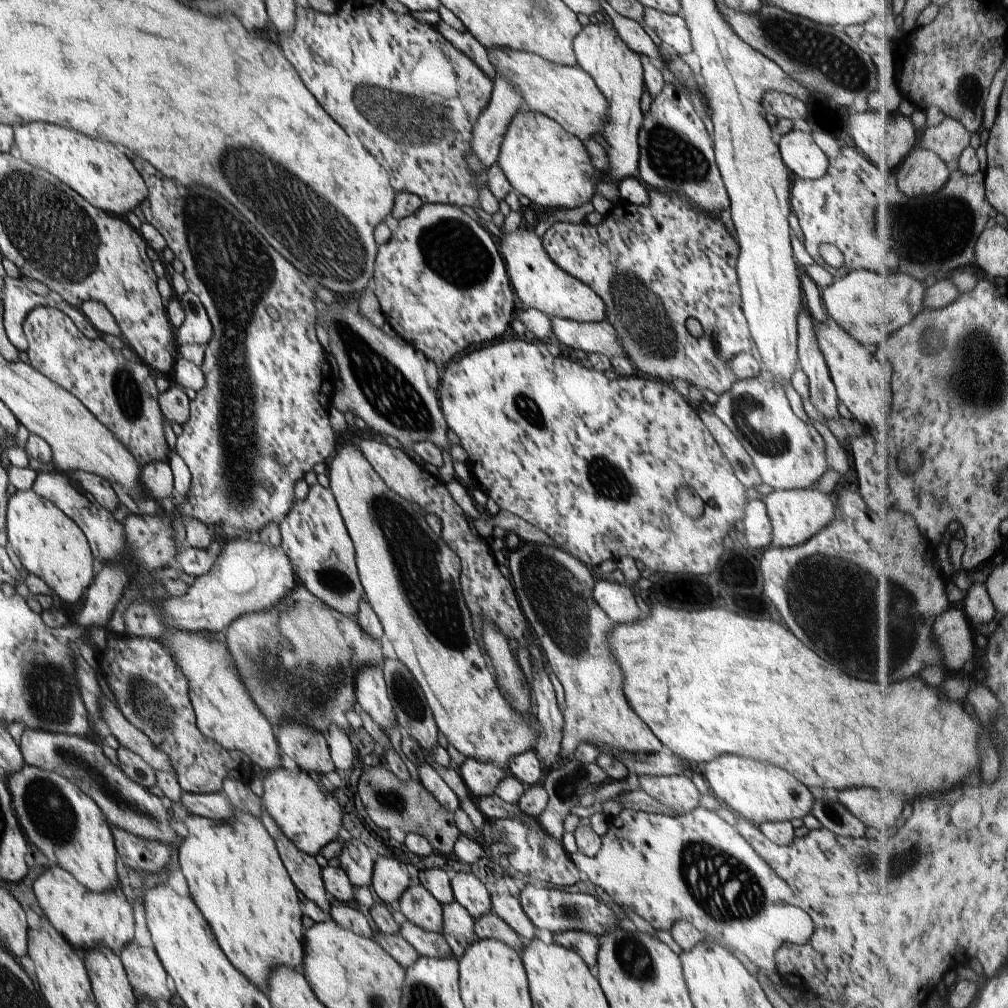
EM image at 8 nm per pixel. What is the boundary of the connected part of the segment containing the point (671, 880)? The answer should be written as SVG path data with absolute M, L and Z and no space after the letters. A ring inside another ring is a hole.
M698 806L685 815L665 815L646 811L633 811L632 809L622 809L618 816L607 817L607 826L608 831L601 836L601 847L596 853L596 856L589 857L580 852L569 853L568 855L571 861L578 867L583 878L590 880L594 886L604 888L606 894L612 898L616 905L634 910L638 916L642 916L655 930L670 930L671 926L674 925L676 921L691 922L704 934L705 938L710 936L731 952L739 950L746 954L762 972L766 972L772 982L778 979L778 975L775 973L776 951L785 942L803 945L807 943L812 934L814 934L814 922L812 918L809 917L809 914L799 907L792 906L792 904L784 904L784 892L786 892L786 888L788 888L788 883L784 882L778 874L774 874L774 872L770 870L770 866L766 864L766 861L753 849L753 846L736 830L736 828L728 824L726 820L722 819L714 811Z

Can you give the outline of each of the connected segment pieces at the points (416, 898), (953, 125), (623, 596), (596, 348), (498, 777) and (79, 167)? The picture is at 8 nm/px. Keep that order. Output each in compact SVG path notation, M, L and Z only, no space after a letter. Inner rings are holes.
M422 885L409 886L395 906L412 924L433 933L443 929L443 906Z
M948 117L942 124L928 127L922 133L922 146L934 150L954 168L961 164L964 151L972 144L973 132L954 117Z
M598 577L593 588L593 597L614 624L635 623L642 617L632 590L626 584L612 581Z
M560 317L550 318L554 342L562 347L586 353L598 353L608 358L628 357L616 329L608 320L599 323L579 323Z
M466 759L458 772L465 786L481 797L493 795L496 787L508 776L508 771L496 763L476 759Z
M48 122L17 125L14 130L14 152L21 159L56 176L95 208L122 217L144 202L148 188L142 176L114 144Z

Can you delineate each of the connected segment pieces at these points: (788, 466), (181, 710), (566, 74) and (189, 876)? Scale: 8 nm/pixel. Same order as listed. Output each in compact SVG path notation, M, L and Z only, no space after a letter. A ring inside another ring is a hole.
M765 367L760 374L749 379L738 379L730 390L723 392L713 406L716 416L732 431L740 444L751 456L762 480L775 491L784 489L807 489L814 486L829 468L825 440L810 423L801 421L794 414L780 381Z
M113 631L106 633L105 638L105 641L107 642L105 647L103 649L94 650L95 658L97 660L96 670L103 675L107 686L109 686L112 694L114 695L120 712L125 715L126 720L128 720L130 724L133 724L138 730L141 730L156 748L159 748L162 752L165 752L168 755L171 765L174 768L174 776L183 791L188 791L189 793L222 793L225 778L235 778L241 780L243 783L248 783L252 777L254 777L253 765L246 753L243 753L242 751L229 751L227 748L219 745L215 740L205 737L200 732L200 729L197 727L197 716L195 715L192 703L190 702L190 687L187 678L182 674L179 666L174 662L172 655L169 653L168 648L166 648L162 642L153 638L148 639L128 634L117 634Z
M493 49L489 52L496 57L496 73L505 76L521 92L527 110L553 118L581 141L600 134L600 128L605 126L609 116L609 104L593 78L580 65L559 65L534 53L510 49Z
M232 808L233 813L225 821L190 814L184 818L188 836L183 838L178 848L179 865L186 877L189 894L208 921L222 952L249 981L265 990L269 974L277 966L302 968L305 935L302 925L304 910L300 910L302 896L286 872L278 856L277 844L261 817Z

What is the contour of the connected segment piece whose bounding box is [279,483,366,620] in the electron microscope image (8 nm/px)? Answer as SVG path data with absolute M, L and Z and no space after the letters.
M320 483L310 486L304 500L294 501L292 508L279 524L279 529L280 547L291 560L295 581L304 585L309 593L319 598L326 606L357 620L358 604L362 598L366 599L365 592L359 579L355 546L331 489L324 488Z

